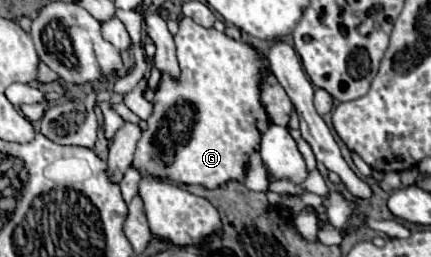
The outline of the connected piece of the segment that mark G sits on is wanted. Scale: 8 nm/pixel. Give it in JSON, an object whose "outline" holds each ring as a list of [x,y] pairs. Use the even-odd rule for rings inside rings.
{"outline":[[[191,18],[179,22],[179,32],[175,36],[177,60],[181,66],[181,78],[175,82],[169,76],[161,76],[161,84],[155,92],[155,110],[147,120],[147,130],[143,130],[137,142],[137,152],[133,166],[137,166],[147,176],[167,176],[185,184],[199,184],[205,188],[217,188],[219,184],[235,178],[243,180],[245,158],[259,148],[261,134],[269,126],[269,116],[259,100],[259,84],[263,78],[263,62],[259,62],[255,48],[237,42],[215,28],[203,28]]]}

